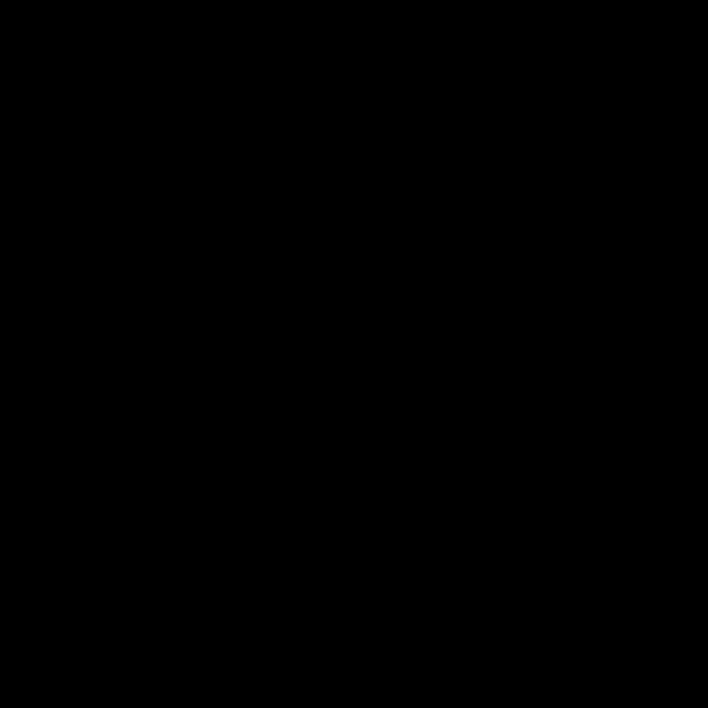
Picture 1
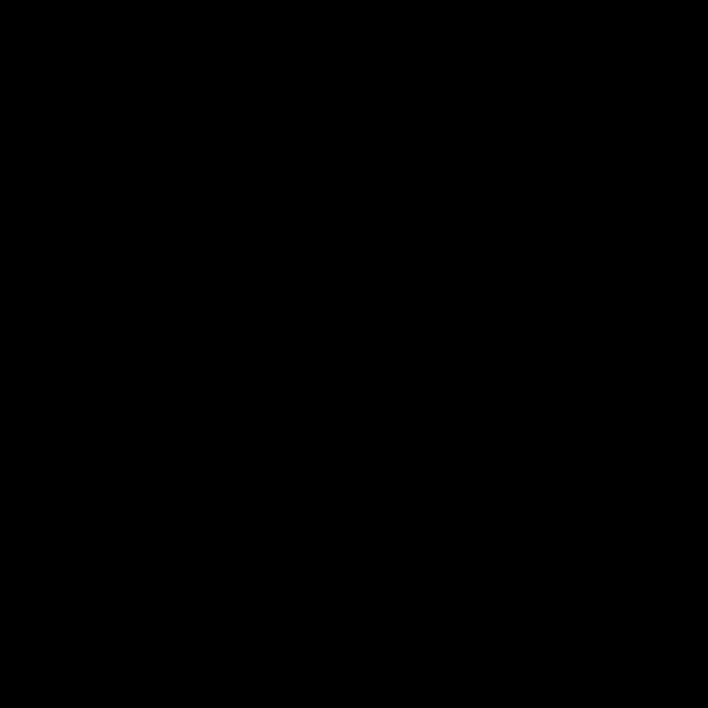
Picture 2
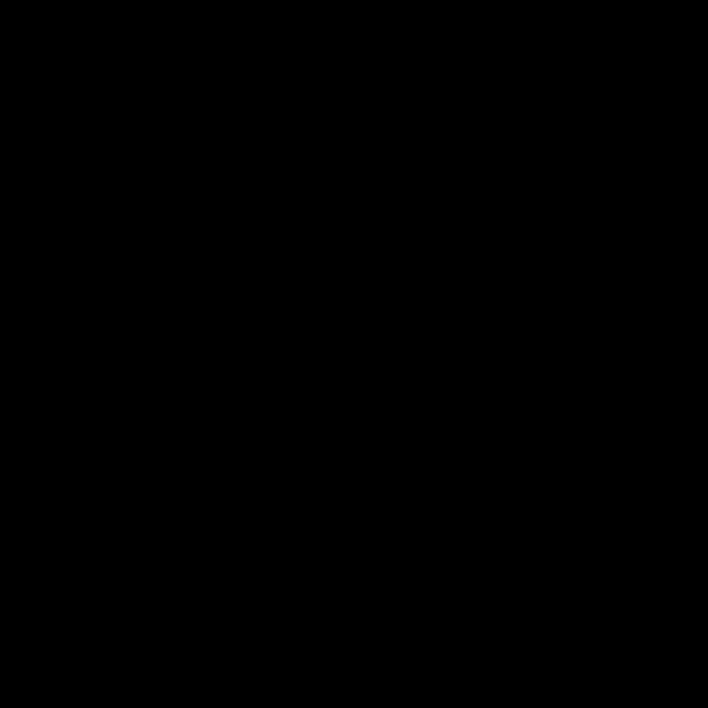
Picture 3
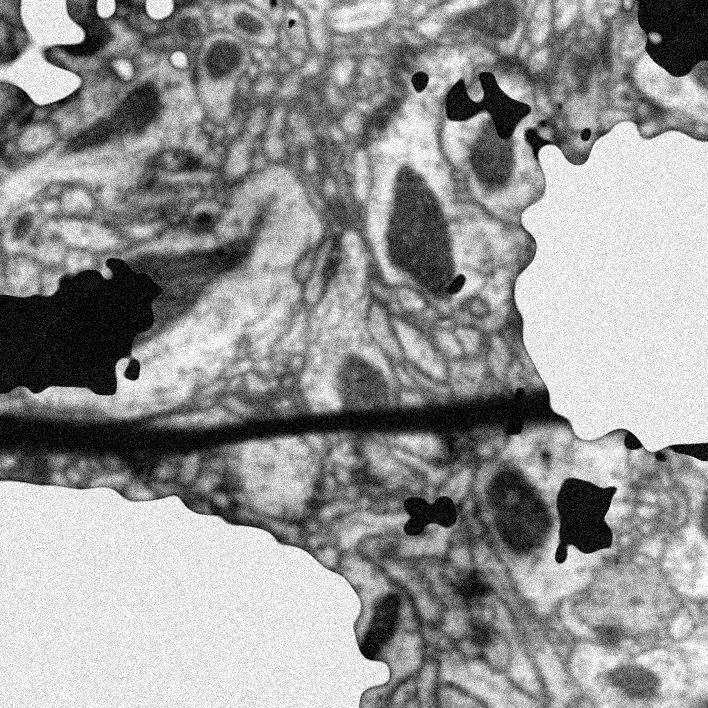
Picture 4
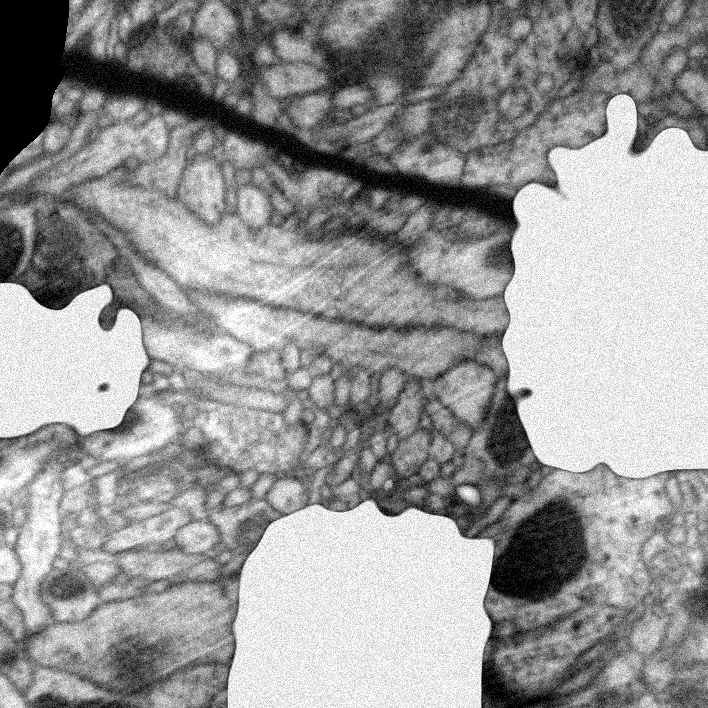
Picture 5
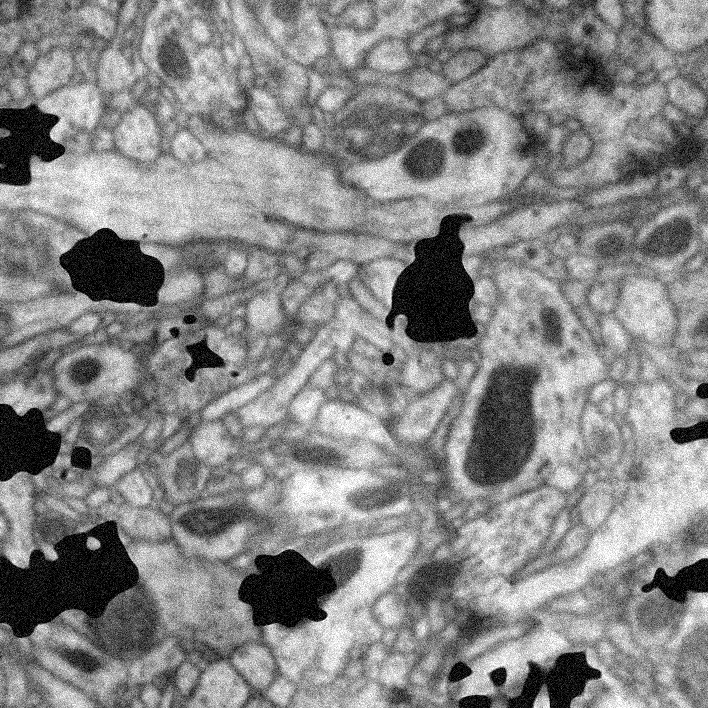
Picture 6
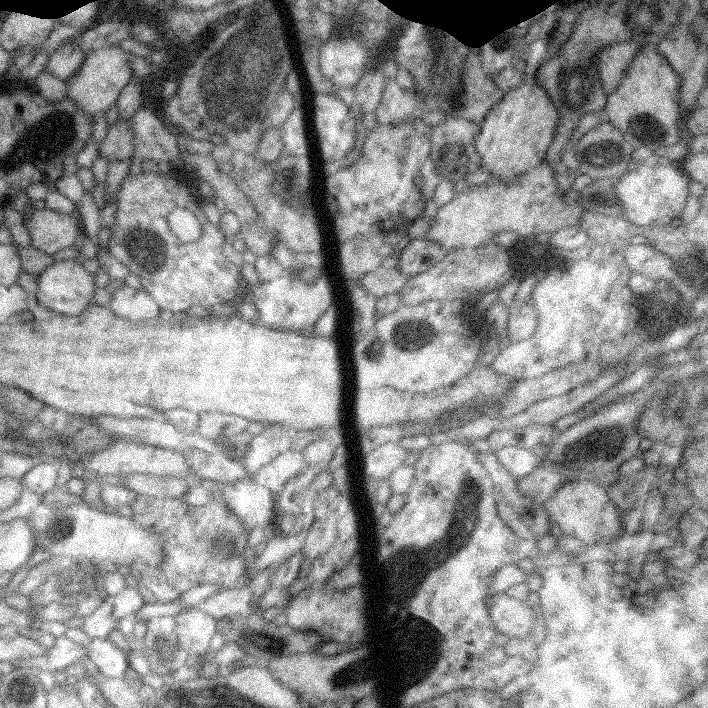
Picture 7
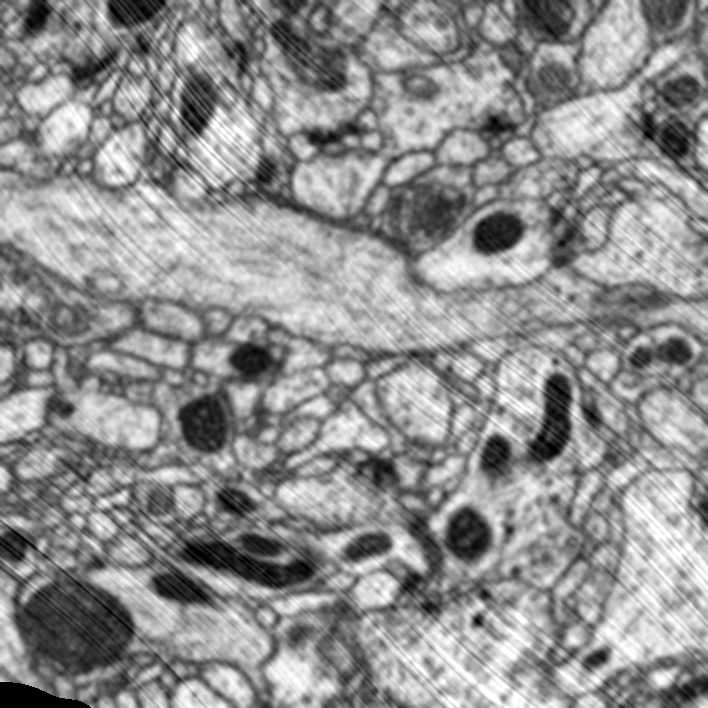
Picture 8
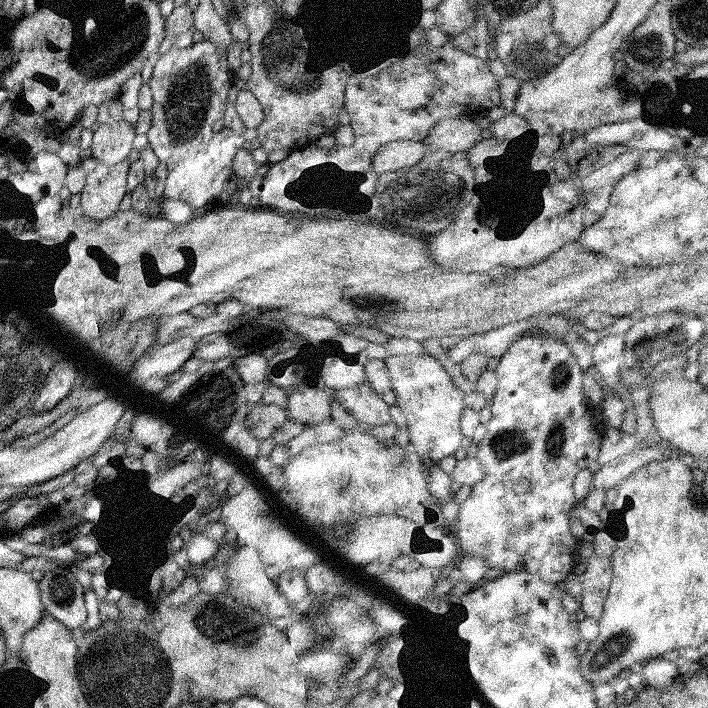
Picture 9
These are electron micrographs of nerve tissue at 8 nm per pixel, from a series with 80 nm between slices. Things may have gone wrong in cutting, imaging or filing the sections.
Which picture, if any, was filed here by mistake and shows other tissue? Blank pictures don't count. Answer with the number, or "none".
4

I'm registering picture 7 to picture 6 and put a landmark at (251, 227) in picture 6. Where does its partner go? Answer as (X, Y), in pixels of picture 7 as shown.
(203, 389)

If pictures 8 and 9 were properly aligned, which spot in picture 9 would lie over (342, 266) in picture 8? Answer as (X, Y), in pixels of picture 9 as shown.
(315, 255)

